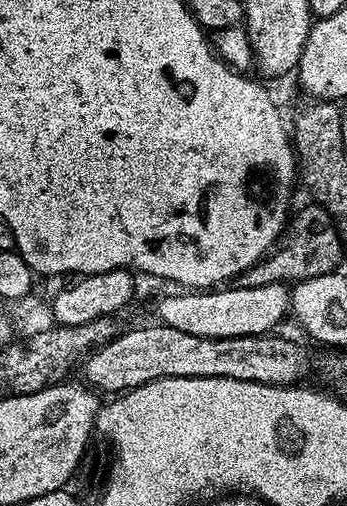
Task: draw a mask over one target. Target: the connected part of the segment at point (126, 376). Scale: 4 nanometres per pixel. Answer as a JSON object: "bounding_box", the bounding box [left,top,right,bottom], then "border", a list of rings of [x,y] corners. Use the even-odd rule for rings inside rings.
{"bounding_box":[80,325,310,393],"border":[[[165,325],[157,326],[138,327],[135,331],[123,330],[110,343],[93,350],[85,357],[80,367],[86,374],[85,382],[99,392],[122,393],[127,389],[168,377],[224,377],[225,379],[243,379],[253,383],[272,383],[278,387],[298,385],[309,380],[306,379],[310,375],[309,353],[296,340],[281,339],[278,333],[213,339],[212,337],[192,337],[192,333],[180,333],[180,329],[172,329]]]}

